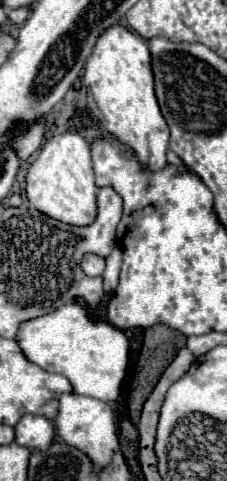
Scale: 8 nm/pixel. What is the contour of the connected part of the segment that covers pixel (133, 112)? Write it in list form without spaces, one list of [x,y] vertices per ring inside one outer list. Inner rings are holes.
[[[114,25],[106,29],[86,61],[83,84],[87,89],[89,112],[97,117],[102,129],[110,133],[120,145],[132,149],[132,157],[146,171],[160,171],[166,163],[170,131],[156,103],[152,79],[152,55],[146,39]]]

